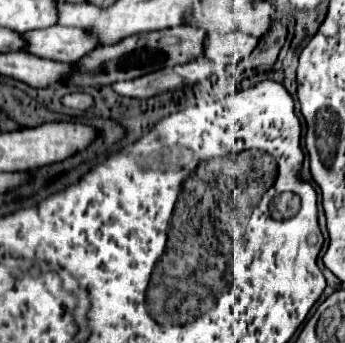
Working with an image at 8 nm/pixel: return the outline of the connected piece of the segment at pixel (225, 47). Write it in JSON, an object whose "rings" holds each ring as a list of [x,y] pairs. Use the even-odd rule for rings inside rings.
{"rings":[[[238,32],[232,36],[212,33],[208,36],[203,57],[212,62],[219,61],[221,64],[238,64],[242,61],[258,44],[258,38]]]}

